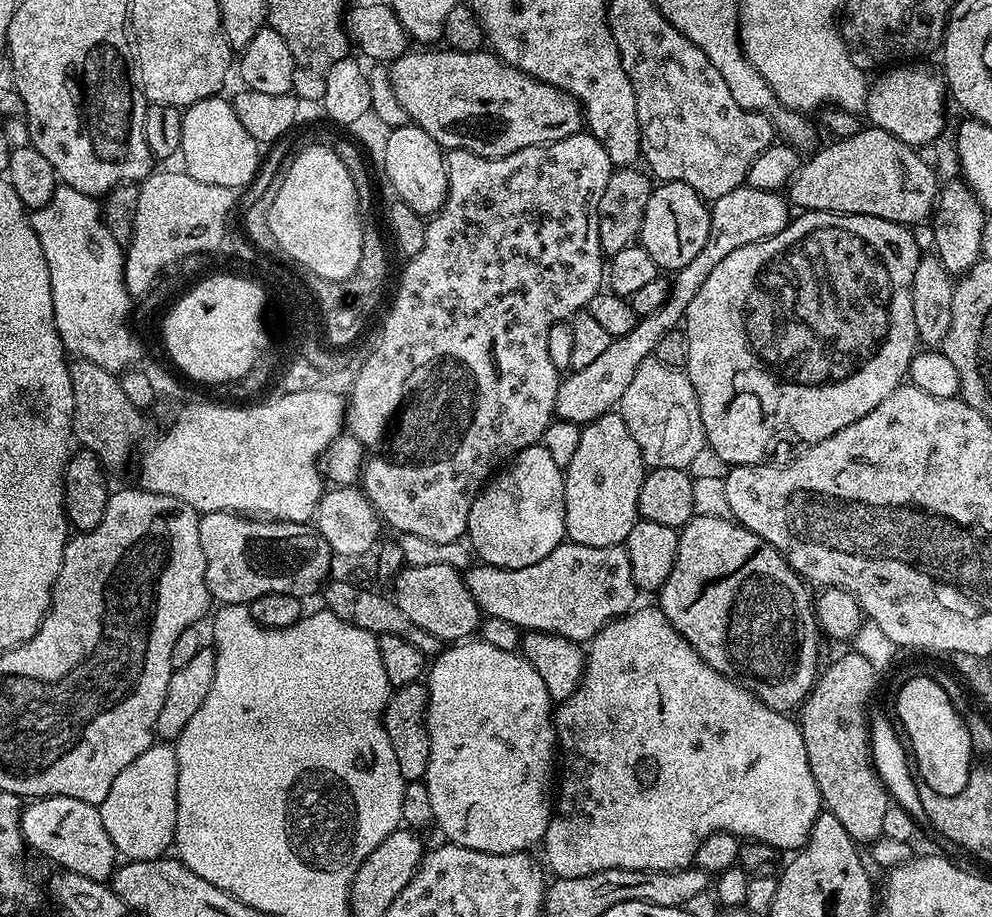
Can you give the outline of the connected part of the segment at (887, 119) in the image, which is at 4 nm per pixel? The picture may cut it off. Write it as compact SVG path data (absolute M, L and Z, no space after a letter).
M902 64L887 69L876 82L869 87L867 102L865 104L865 115L873 127L886 130L894 134L902 142L906 142L915 148L934 141L944 128L944 96L946 100L946 86L941 75L928 72L924 68L916 67L916 64Z

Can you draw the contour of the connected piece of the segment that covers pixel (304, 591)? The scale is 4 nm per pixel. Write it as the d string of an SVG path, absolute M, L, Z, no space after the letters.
M206 512L200 517L198 538L202 538L202 554L206 554L208 595L220 606L251 605L262 594L317 595L329 579L334 561L332 547L311 523Z

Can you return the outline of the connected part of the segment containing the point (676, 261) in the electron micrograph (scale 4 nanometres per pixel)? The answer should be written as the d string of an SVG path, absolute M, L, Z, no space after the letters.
M660 182L653 187L650 202L646 202L646 214L642 218L638 243L646 250L646 254L650 254L650 258L654 258L657 269L679 270L682 266L686 266L686 262L692 261L697 256L698 250L706 246L706 238L709 234L709 205L694 190L690 190L690 186L682 182Z

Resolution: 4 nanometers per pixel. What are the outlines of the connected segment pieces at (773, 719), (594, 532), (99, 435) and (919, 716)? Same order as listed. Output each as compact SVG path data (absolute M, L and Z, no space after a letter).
M658 606L652 608L633 607L631 612L625 616L619 616L616 620L611 620L601 632L599 632L592 640L587 641L586 655L584 657L584 676L580 680L578 690L574 690L574 694L570 694L570 698L559 701L554 708L554 723L556 726L556 739L558 741L558 760L564 769L558 772L558 795L554 800L554 811L550 822L546 826L546 834L542 841L542 849L544 848L543 859L548 859L547 867L556 871L557 877L565 876L566 878L582 878L586 874L598 874L598 870L614 870L615 868L625 868L626 870L650 870L651 872L676 872L680 868L689 867L695 861L698 854L698 846L702 846L702 842L706 838L710 838L710 834L715 832L729 832L735 836L743 838L748 842L757 844L768 844L771 848L779 850L781 853L795 853L803 848L804 843L808 840L810 830L814 826L814 822L818 819L822 811L822 801L820 791L814 782L814 774L810 770L810 762L806 758L806 746L802 742L802 734L800 733L800 725L791 715L783 712L775 712L770 706L766 706L757 696L753 696L751 692L742 684L736 683L734 680L728 679L718 670L714 670L707 664L701 656L696 653L694 646L690 646L690 642L686 642L686 638L682 638L682 634L678 634L678 630L674 630L674 626L670 626L670 622L666 618L666 614Z
M619 411L607 412L581 427L578 451L563 473L565 537L582 546L624 544L640 515L638 494L646 465Z
M73 359L68 365L70 382L72 383L72 397L74 398L74 410L72 411L72 434L81 449L93 452L105 469L124 468L128 464L128 455L140 436L141 409L136 408L126 398L126 394L120 385L120 376L110 370L102 370L102 366L94 366L94 362Z
M928 674L910 677L897 690L896 700L900 704L908 704L906 717L910 727L906 729L906 744L915 771L922 774L926 786L932 792L943 796L961 792L974 771L974 753L962 713L954 708L942 686Z

